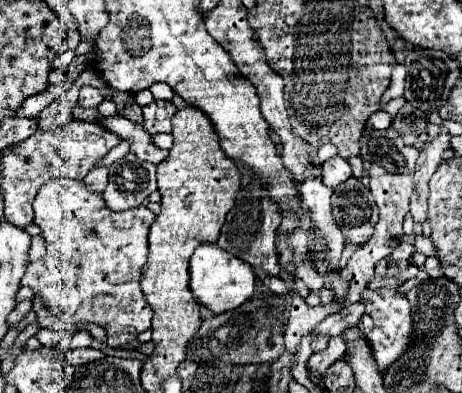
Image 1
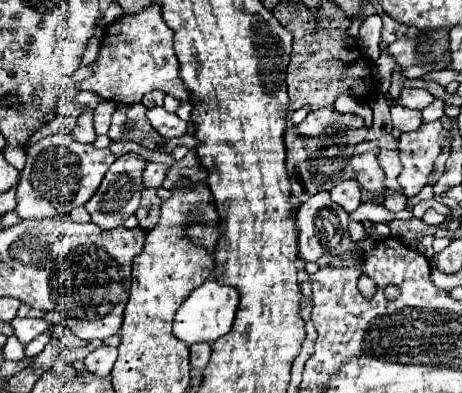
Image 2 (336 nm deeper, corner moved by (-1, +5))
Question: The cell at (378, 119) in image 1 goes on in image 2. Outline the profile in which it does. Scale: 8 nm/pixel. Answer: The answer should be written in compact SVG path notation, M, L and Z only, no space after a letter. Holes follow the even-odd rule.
M396 104L396 106L392 106L390 114L392 114L394 128L400 132L410 132L420 126L420 118L422 118L420 110L408 110L408 108Z

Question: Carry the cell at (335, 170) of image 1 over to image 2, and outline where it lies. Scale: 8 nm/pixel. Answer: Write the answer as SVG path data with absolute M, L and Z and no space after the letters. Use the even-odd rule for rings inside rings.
M354 178L336 182L336 186L330 190L330 196L336 204L346 208L346 212L354 212L360 206L362 200L362 190Z

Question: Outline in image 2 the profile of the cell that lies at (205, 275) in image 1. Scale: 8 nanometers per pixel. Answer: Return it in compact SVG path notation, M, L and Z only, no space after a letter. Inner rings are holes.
M206 280L200 288L194 288L188 298L184 298L184 302L180 304L176 316L174 316L174 336L178 336L180 340L184 340L188 346L196 344L196 342L214 342L220 336L228 334L234 322L234 314L238 308L240 296L238 290L234 286L226 286L220 284L218 280Z

